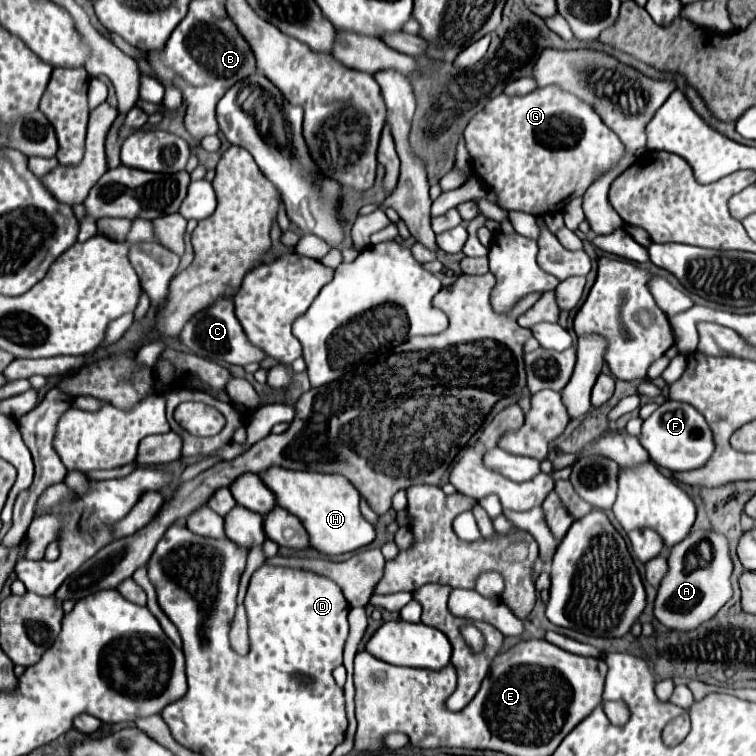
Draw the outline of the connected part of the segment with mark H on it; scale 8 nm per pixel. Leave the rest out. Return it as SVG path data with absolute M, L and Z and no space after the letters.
M269 469L261 479L275 493L279 507L285 507L299 517L311 537L311 547L317 551L325 555L343 555L357 551L375 539L375 527L361 517L359 491L343 475Z

